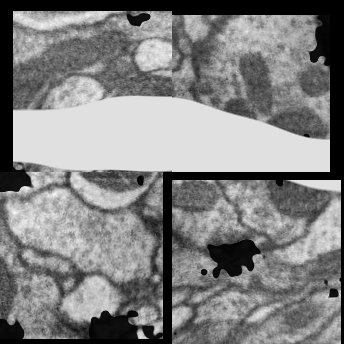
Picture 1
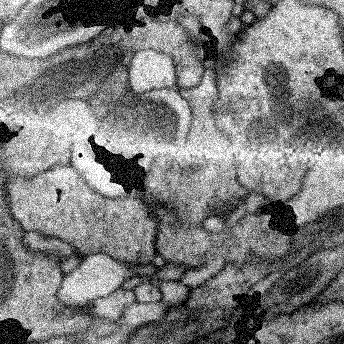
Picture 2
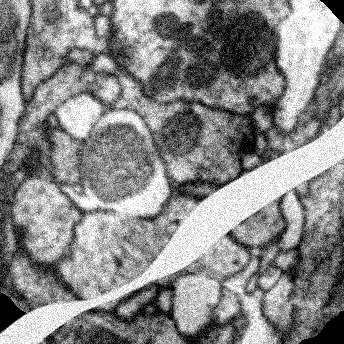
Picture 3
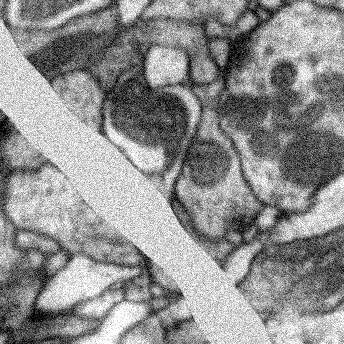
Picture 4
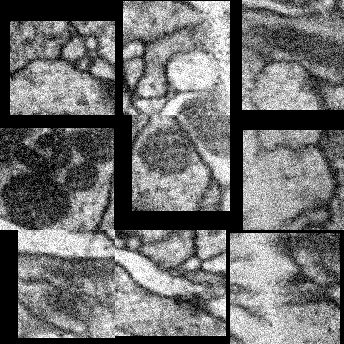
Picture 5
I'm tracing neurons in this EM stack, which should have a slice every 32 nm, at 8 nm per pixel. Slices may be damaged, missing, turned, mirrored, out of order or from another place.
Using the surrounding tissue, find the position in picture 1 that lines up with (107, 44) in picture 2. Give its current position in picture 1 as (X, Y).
(113, 31)

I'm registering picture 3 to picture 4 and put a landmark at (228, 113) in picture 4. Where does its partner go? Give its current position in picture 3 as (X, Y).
(156, 91)

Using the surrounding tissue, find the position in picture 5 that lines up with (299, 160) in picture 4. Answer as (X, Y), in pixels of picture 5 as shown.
(48, 199)

